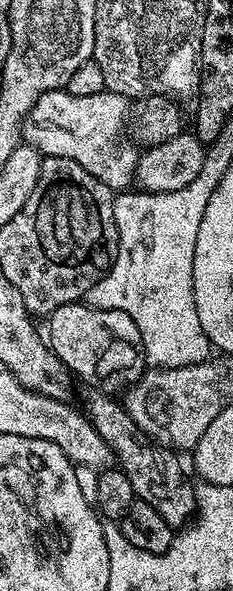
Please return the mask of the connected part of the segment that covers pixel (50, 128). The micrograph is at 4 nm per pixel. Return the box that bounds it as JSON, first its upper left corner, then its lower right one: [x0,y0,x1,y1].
[22,89,140,191]

